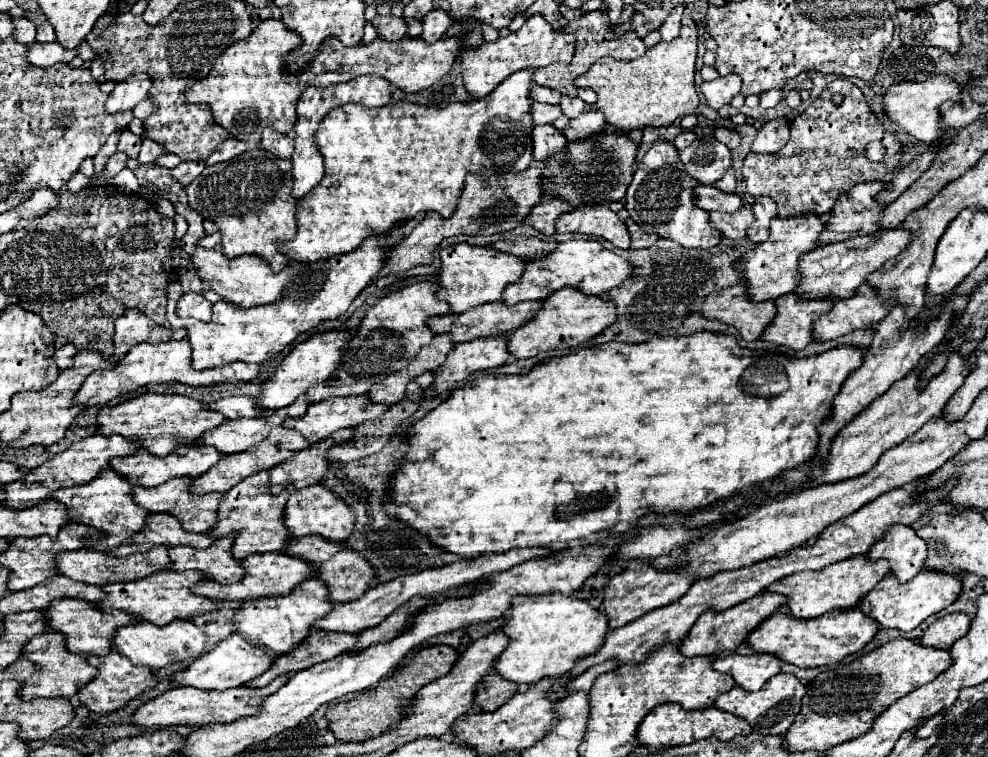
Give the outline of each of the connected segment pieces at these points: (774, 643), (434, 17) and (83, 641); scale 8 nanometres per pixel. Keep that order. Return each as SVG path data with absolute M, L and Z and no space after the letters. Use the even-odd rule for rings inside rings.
M859 608L835 610L813 620L795 620L791 614L777 612L763 620L755 630L751 630L747 642L753 650L775 654L799 668L817 668L841 662L845 656L863 650L875 638L877 630L877 622L873 622L873 618L863 614Z
M431 10L425 18L423 18L423 34L421 38L427 42L435 42L439 38L445 36L447 28L453 24L453 18L445 12L445 10Z
M61 598L51 602L51 606L45 610L45 616L49 618L51 630L57 630L67 636L67 648L75 654L85 656L105 656L113 652L113 638L121 626L141 622L141 618L133 618L131 614L125 614L123 610L97 610L93 602L85 602L79 598Z

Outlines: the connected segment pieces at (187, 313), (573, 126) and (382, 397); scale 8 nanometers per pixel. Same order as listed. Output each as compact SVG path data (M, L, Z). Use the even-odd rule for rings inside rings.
M187 292L177 302L177 314L181 318L197 318L203 322L211 320L211 302L205 300L203 294Z
M589 110L589 112L583 112L579 118L571 120L569 126L563 130L563 134L567 136L569 142L577 142L577 140L587 140L591 136L597 136L605 128L607 128L607 122L601 110Z
M389 374L385 380L375 384L367 396L375 402L385 402L385 404L397 404L405 398L405 386L411 378L405 378L403 374Z

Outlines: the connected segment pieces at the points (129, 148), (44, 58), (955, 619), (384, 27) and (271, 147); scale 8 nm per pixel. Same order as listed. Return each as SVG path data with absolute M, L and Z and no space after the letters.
M125 130L125 132L121 134L121 138L119 138L117 150L119 150L119 152L125 152L129 158L137 158L139 148L141 148L141 138L135 136L131 130Z
M33 42L27 50L27 62L31 66L53 66L55 62L69 62L77 56L77 50L65 50L63 46L57 46L57 42L51 44L41 44L41 42Z
M947 614L943 618L937 618L929 628L927 632L923 634L921 638L921 644L925 646L931 646L931 648L943 648L943 650L949 650L953 646L953 642L961 640L967 630L969 630L969 624L971 624L971 618L967 614Z
M377 16L373 24L379 28L379 36L385 40L401 40L407 34L407 24L405 18L397 16Z
M267 126L263 130L263 140L261 140L261 148L269 150L271 154L277 154L279 158L289 160L293 154L293 138L289 134L281 134L277 130L273 130L271 126Z

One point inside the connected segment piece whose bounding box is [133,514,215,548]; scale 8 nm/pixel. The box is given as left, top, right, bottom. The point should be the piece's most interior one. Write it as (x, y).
(163, 529)

